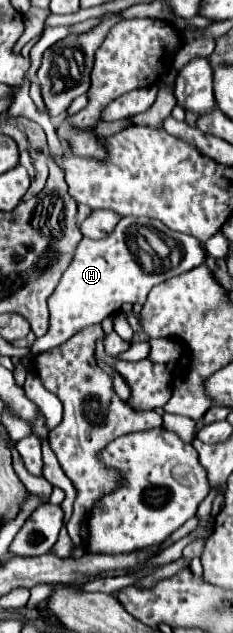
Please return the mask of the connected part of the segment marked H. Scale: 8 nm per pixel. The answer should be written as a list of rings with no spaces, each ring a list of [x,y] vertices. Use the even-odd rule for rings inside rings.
[[[133,216],[121,218],[109,236],[101,240],[83,238],[79,242],[71,266],[65,270],[59,286],[49,298],[49,310],[51,310],[49,332],[35,340],[31,352],[37,356],[49,348],[61,346],[73,334],[77,334],[77,330],[101,324],[107,316],[117,314],[123,304],[145,304],[147,294],[153,286],[167,282],[169,278],[179,276],[183,272],[189,272],[201,266],[203,262],[205,262],[205,250],[201,250],[201,244],[195,238],[177,234],[169,230],[163,222],[151,218],[133,218]],[[143,230],[157,232],[167,244],[169,240],[175,240],[175,246],[181,252],[181,262],[173,268],[169,258],[159,258],[149,246],[147,238],[143,236]]]

